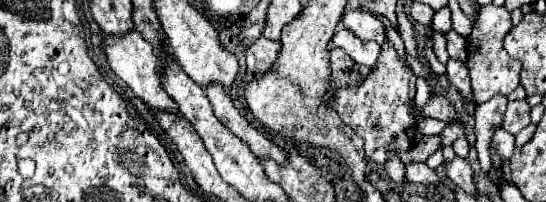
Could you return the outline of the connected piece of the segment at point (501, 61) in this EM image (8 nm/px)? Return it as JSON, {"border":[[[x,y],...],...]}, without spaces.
{"border":[[[493,55],[493,67],[483,67],[483,71],[471,71],[473,103],[485,103],[493,95],[509,95],[519,85],[519,61],[509,61],[503,55]]]}

